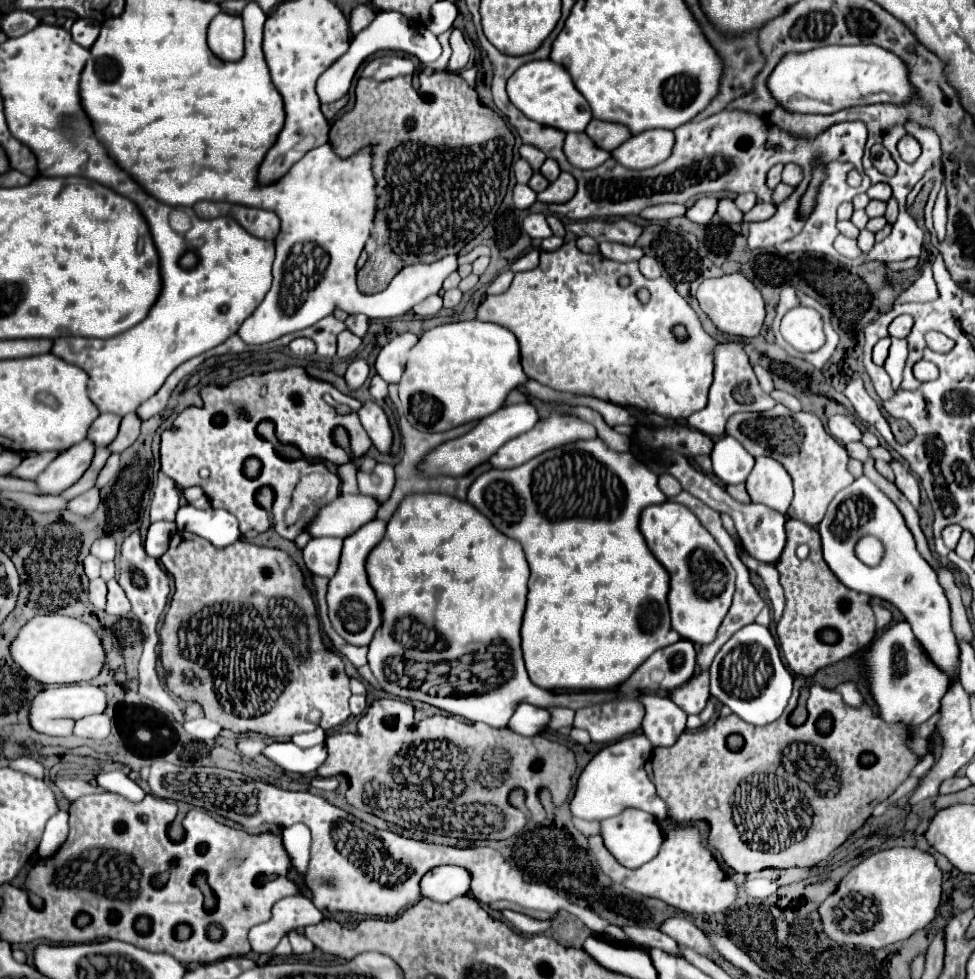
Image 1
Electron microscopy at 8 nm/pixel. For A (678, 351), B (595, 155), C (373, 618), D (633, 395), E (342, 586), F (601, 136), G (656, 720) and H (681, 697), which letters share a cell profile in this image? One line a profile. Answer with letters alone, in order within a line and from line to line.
A D
B
C E
F
G
H

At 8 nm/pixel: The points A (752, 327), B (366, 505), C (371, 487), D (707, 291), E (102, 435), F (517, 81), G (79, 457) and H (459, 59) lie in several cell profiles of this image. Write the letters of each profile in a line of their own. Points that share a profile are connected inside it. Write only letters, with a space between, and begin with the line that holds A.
A D
B
C
E
F
G
H

